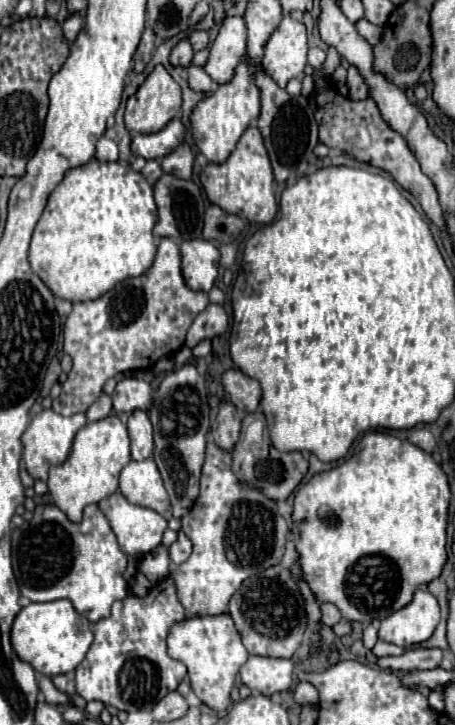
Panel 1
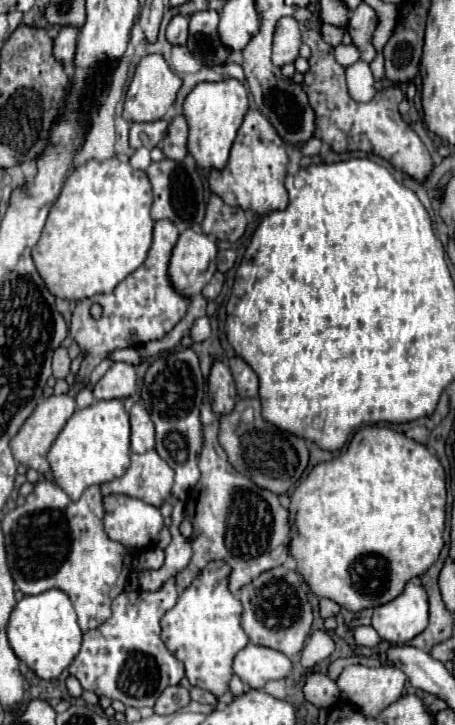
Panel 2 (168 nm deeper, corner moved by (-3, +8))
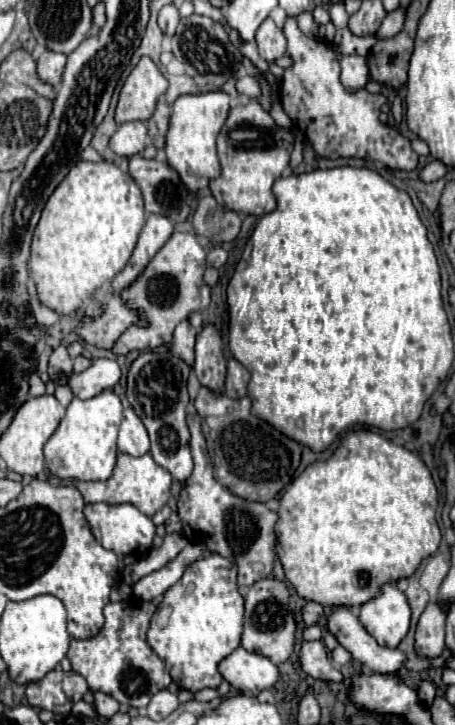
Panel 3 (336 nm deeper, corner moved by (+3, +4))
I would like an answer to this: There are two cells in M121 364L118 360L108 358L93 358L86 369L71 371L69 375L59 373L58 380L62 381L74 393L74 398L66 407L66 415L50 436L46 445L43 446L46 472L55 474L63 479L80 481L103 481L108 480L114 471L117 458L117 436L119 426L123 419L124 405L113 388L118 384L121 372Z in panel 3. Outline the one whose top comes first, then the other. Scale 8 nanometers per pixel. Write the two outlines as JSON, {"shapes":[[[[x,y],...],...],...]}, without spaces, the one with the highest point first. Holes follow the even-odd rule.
{"shapes":[[[[93,358],[86,369],[71,371],[65,376],[59,373],[58,380],[64,379],[63,383],[74,393],[74,397],[87,400],[118,384],[122,375],[120,366],[118,360]]],[[[107,389],[87,400],[74,397],[66,415],[43,446],[46,472],[63,479],[80,481],[108,480],[117,458],[117,436],[123,419],[124,405],[113,389]]]]}

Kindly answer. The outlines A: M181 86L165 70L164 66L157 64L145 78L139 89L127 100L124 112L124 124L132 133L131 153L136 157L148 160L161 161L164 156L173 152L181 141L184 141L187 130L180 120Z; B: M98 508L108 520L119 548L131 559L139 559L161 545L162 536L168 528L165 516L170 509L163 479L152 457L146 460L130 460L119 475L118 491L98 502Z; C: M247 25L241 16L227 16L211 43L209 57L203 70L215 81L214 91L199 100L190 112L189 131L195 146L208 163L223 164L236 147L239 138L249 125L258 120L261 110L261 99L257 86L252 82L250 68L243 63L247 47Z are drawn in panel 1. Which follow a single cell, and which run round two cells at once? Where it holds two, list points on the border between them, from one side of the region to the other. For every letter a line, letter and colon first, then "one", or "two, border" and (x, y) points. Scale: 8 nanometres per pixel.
A: two, border (178, 116), (174, 116), (157, 131), (133, 134)
B: two, border (118, 491), (130, 503), (150, 507), (164, 515)
C: two, border (241, 60), (234, 68), (230, 79), (217, 86)

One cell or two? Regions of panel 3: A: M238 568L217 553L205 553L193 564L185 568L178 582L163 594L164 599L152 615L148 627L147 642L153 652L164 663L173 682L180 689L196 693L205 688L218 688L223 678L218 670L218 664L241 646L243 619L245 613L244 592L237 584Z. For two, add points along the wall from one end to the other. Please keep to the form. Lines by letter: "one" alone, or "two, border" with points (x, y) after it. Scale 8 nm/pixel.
A: one

